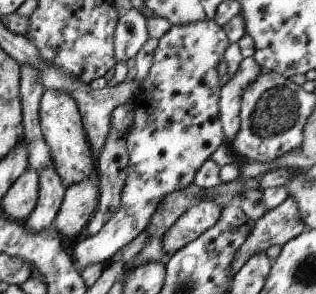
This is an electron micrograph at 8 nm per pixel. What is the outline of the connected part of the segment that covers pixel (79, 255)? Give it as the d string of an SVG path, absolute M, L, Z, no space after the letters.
M213 19L185 26L172 26L159 39L149 74L139 87L142 93L146 91L153 94L153 97L147 99L144 106L133 109L132 129L124 139L127 142L129 164L120 207L96 235L83 235L74 242L76 259L73 262L78 271L82 271L83 267L91 263L106 264L117 251L126 247L141 231L146 230L161 201L172 192L182 191L192 185L200 166L226 142L220 119L221 78L217 65L220 65L220 61L225 57L229 44L228 36Z

